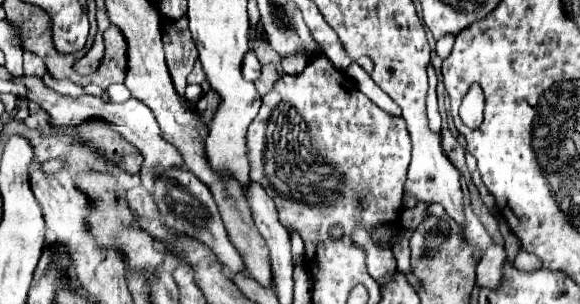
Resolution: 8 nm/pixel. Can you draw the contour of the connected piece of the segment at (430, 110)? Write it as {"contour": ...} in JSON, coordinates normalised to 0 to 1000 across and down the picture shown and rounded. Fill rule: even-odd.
{"contour":[[[740,214],[736,227],[740,240],[740,299],[736,299],[736,398],[740,398],[740,424],[747,424],[750,438],[760,431],[760,385],[757,385],[757,359],[753,359],[753,313],[750,313],[750,286],[753,286],[753,253],[747,220]]]}

